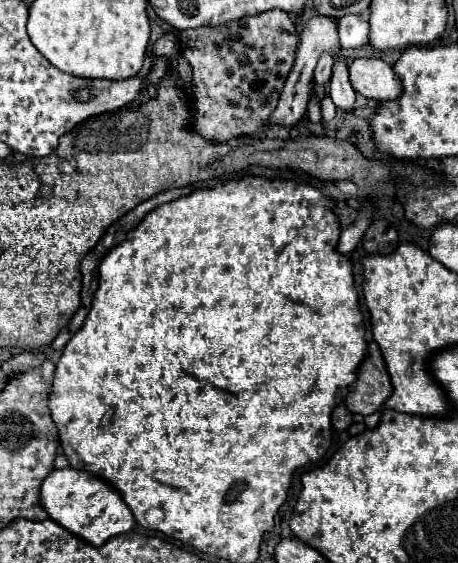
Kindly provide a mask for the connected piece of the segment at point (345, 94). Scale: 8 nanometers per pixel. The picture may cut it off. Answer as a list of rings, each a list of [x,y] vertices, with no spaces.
[[[333,55],[335,57],[335,69],[333,69],[333,77],[329,81],[329,95],[333,99],[333,103],[343,109],[343,111],[353,111],[355,107],[355,89],[349,81],[349,73],[347,73],[347,63],[341,59],[343,55]]]

